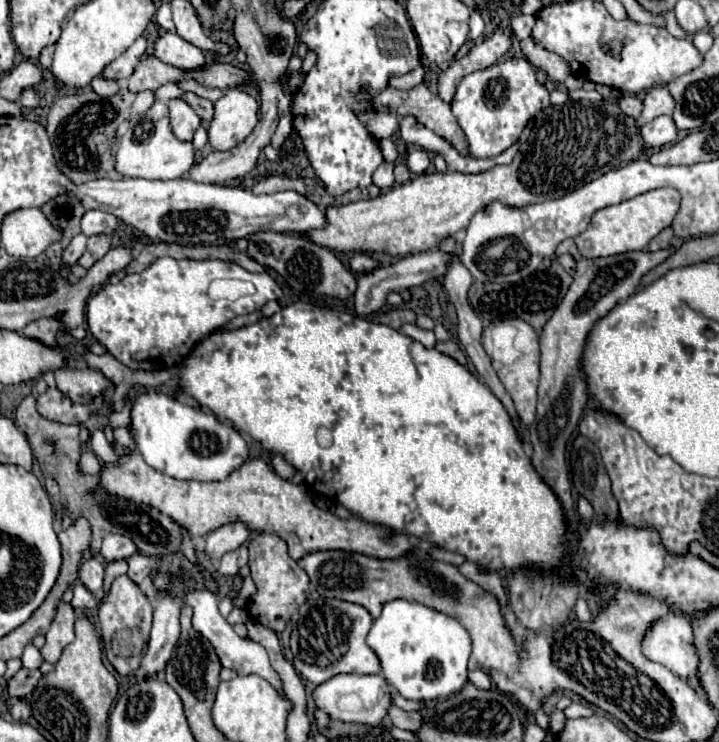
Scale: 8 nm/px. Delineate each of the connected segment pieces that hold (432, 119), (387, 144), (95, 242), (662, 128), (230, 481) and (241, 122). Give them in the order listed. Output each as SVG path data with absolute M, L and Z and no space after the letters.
M420 84L420 86L412 88L410 92L402 92L402 90L396 90L396 88L388 86L384 92L380 92L374 98L374 108L378 112L390 112L390 114L396 114L396 116L408 116L408 114L416 116L418 122L422 122L424 126L428 126L430 130L434 130L436 134L440 134L442 138L446 138L448 142L452 142L452 146L456 146L456 150L460 154L468 156L468 142L464 138L464 132L460 130L460 124L456 122L456 116L450 110L450 104L446 104L440 96L432 94L426 84Z
M380 140L380 148L382 148L382 154L384 154L384 160L386 162L394 162L398 158L398 148L394 144L394 140Z
M92 236L88 238L88 248L86 248L86 254L78 260L78 264L82 268L90 268L92 264L96 264L108 250L112 248L112 238L110 236Z
M658 116L650 124L646 124L640 134L648 148L664 148L664 146L676 142L678 128L670 116Z
M132 452L120 456L120 466L102 470L100 488L120 498L158 508L174 522L186 526L194 538L206 536L222 524L242 520L248 524L250 530L274 532L282 540L286 540L288 552L294 560L320 550L348 550L374 558L394 558L410 550L410 542L404 532L394 532L388 526L364 522L354 514L342 520L336 514L318 508L310 500L306 486L292 484L290 480L280 478L266 462L254 458L246 460L222 482L196 482L170 478L148 466L138 452Z
M230 88L214 102L214 118L208 128L208 142L212 150L226 152L238 146L258 122L258 102L238 90Z

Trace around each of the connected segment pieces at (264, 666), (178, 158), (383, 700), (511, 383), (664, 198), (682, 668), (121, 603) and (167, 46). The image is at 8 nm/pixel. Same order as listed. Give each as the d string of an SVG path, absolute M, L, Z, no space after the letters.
M188 590L188 592L184 594L184 600L186 600L188 606L194 608L194 618L192 618L194 628L214 646L214 650L216 650L216 654L218 654L218 658L220 658L220 662L222 662L224 668L234 670L238 676L248 676L248 674L262 676L264 680L268 680L268 682L276 688L276 692L278 692L282 698L286 698L284 688L282 688L282 680L280 680L280 676L274 672L274 668L270 666L270 660L268 660L268 654L266 654L264 646L260 646L260 644L256 644L256 642L252 642L252 640L248 640L248 638L240 638L240 636L234 632L234 628L232 628L232 626L226 622L226 618L222 618L222 614L218 612L218 598L216 598L212 592L208 592L208 590Z
M156 100L144 114L130 118L130 134L124 134L114 152L114 168L126 178L146 180L176 180L182 178L194 164L194 148L188 142L176 140L168 124L168 104Z
M338 674L338 676L332 676L328 682L322 682L320 686L316 686L312 696L314 696L316 706L320 710L324 710L330 718L342 720L342 722L358 722L358 724L366 724L366 726L378 726L384 720L384 716L392 704L388 684L384 682L384 678L380 674L376 674L376 676Z
M508 318L508 320L498 320L491 322L484 328L482 334L482 344L486 353L492 361L492 366L504 384L506 392L514 400L516 412L522 420L522 424L530 426L536 416L536 388L538 388L538 362L540 362L540 346L538 346L538 336L534 328L520 318Z
M658 188L650 190L646 194L640 194L636 198L630 198L626 202L620 202L618 206L608 206L598 210L586 232L574 238L576 248L584 258L600 258L600 256L616 256L624 252L644 250L648 242L660 234L660 230L672 226L674 216L680 208L680 194L674 188Z
M666 614L652 622L642 638L642 654L684 680L698 678L698 654L686 616Z
M126 574L114 578L110 592L100 602L98 622L100 622L100 634L102 634L106 656L120 676L128 676L140 666L142 654L146 650L146 642L150 638L152 612L154 610L152 610L150 600L136 586L136 582L132 582Z
M166 32L156 40L154 56L164 64L170 64L184 72L198 70L206 64L204 52L200 48L192 46L190 42L182 40L178 34L170 34L170 32Z

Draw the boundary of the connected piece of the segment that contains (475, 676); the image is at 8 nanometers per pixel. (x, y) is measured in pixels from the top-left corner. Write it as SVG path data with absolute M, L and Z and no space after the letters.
M481 670L469 671L468 679L479 689L489 690L491 687L490 677Z

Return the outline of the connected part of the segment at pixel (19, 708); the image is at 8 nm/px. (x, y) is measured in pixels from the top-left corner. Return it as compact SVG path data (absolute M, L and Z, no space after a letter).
M22 700L14 702L14 706L10 708L10 714L12 714L12 718L14 718L16 722L28 722L28 718L32 716L30 706L28 706L26 702L22 702Z

